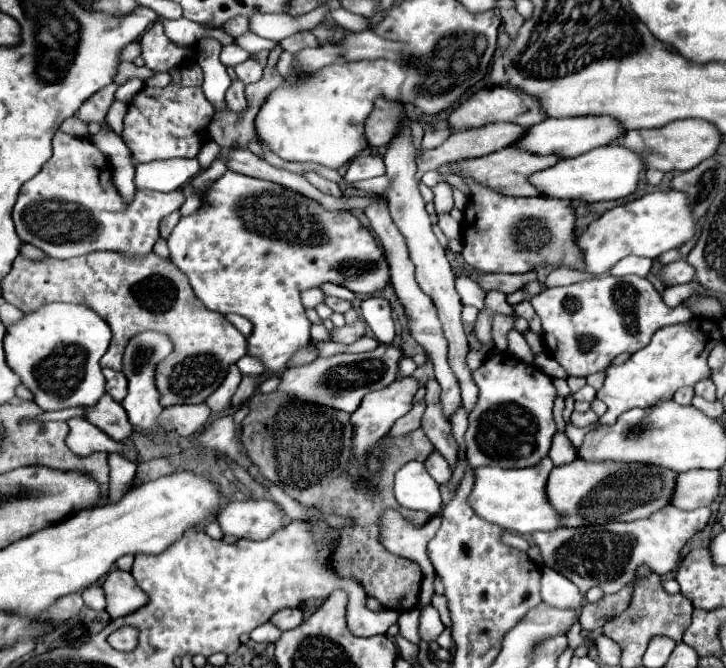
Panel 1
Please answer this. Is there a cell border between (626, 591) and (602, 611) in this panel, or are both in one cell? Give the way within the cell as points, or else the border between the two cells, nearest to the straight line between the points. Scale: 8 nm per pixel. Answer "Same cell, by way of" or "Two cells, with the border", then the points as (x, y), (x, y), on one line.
Same cell, by way of (615, 599)

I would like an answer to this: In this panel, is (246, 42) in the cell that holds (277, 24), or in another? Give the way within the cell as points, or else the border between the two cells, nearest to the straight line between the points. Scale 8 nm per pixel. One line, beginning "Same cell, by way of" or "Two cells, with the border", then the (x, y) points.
Two cells, with the border (251, 32), (254, 32), (256, 35), (259, 35), (260, 37), (269, 39), (270, 41), (275, 41), (277, 44)

